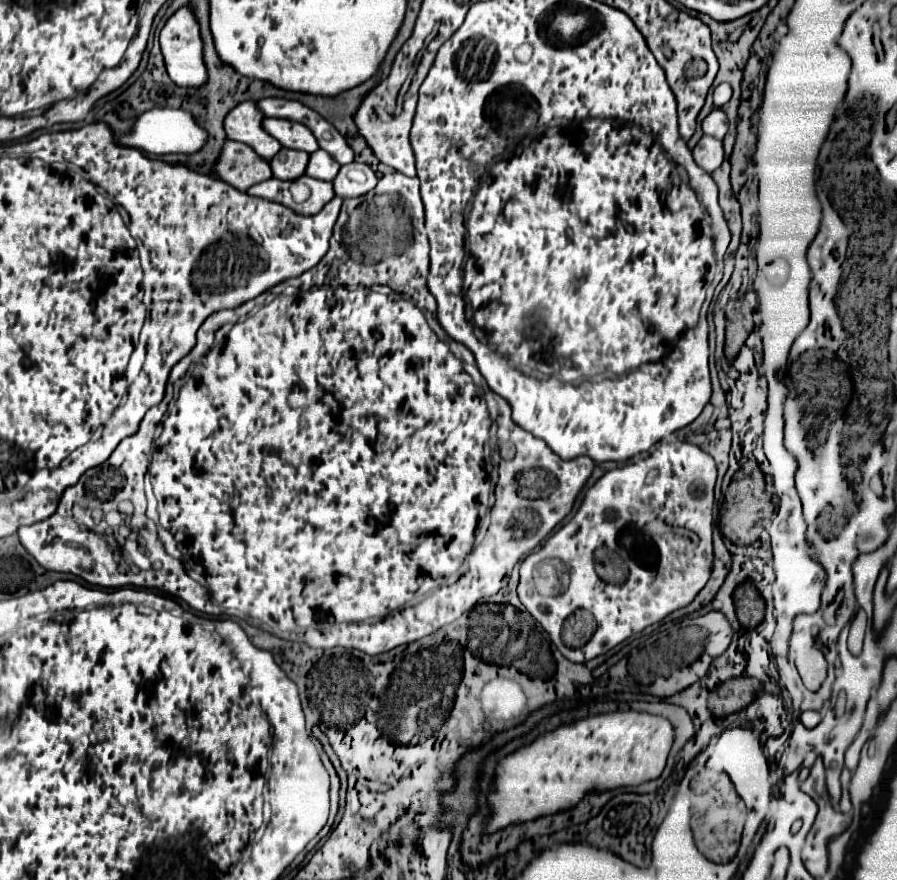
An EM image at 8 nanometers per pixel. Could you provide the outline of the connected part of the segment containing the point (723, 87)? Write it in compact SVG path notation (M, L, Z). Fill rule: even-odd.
M719 84L713 90L713 106L715 108L721 108L725 102L729 102L729 98L731 98L731 86L729 84Z

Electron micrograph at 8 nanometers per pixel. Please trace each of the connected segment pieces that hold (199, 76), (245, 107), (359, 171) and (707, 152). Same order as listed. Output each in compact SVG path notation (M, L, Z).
M181 6L165 22L159 40L161 40L161 52L163 52L163 58L165 58L169 78L177 86L185 86L185 88L203 86L205 78L209 78L209 76L207 76L207 64L203 60L203 40L201 40L201 32L199 32L199 22L197 22L191 6Z
M241 102L241 106L233 108L225 116L223 128L229 140L243 142L261 158L271 160L281 150L281 144L261 128L261 118L263 114L255 108L255 102Z
M359 162L341 166L339 174L333 180L333 190L335 190L335 196L339 198L363 196L375 186L377 186L377 176L367 164L359 164Z
M703 136L693 148L693 160L705 172L713 172L723 162L723 144L713 136Z

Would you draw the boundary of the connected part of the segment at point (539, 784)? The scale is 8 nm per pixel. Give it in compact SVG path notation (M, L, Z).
M643 712L591 716L543 734L533 744L519 748L499 762L495 788L489 794L493 816L487 824L487 832L567 810L589 790L637 786L645 780L653 780L663 772L671 744L671 722Z

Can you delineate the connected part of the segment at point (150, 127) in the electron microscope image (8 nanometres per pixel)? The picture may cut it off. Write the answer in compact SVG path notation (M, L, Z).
M153 108L153 110L143 112L137 118L131 134L121 138L125 146L135 146L151 154L169 154L169 152L193 154L205 144L205 140L207 140L207 132L195 124L193 116L185 110L175 110L175 108Z

